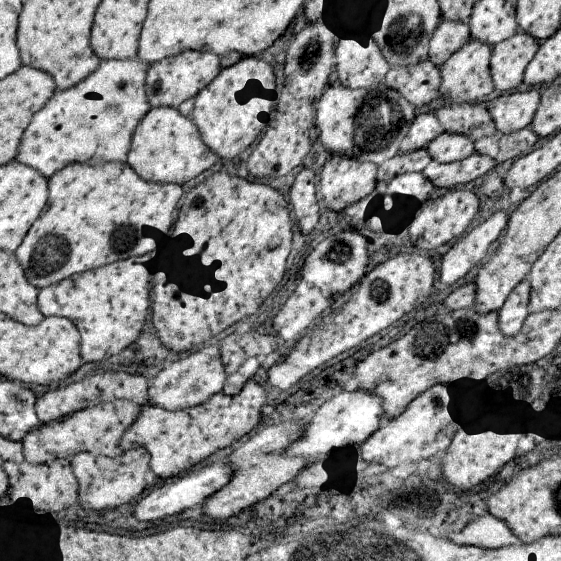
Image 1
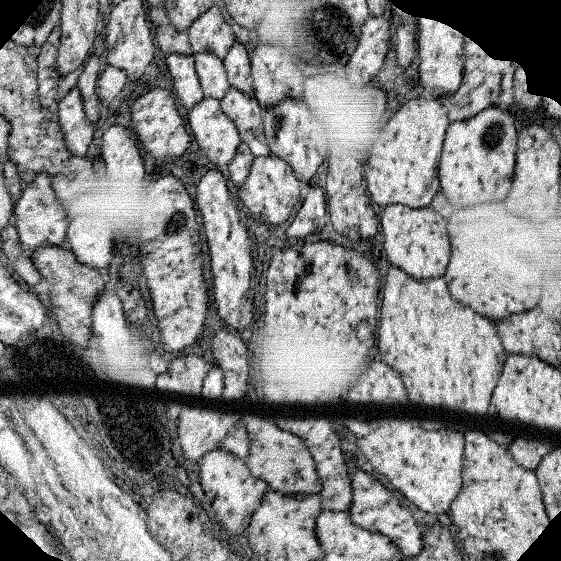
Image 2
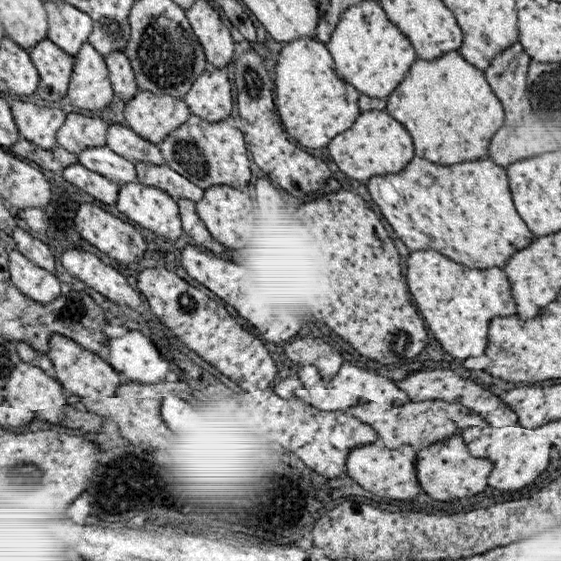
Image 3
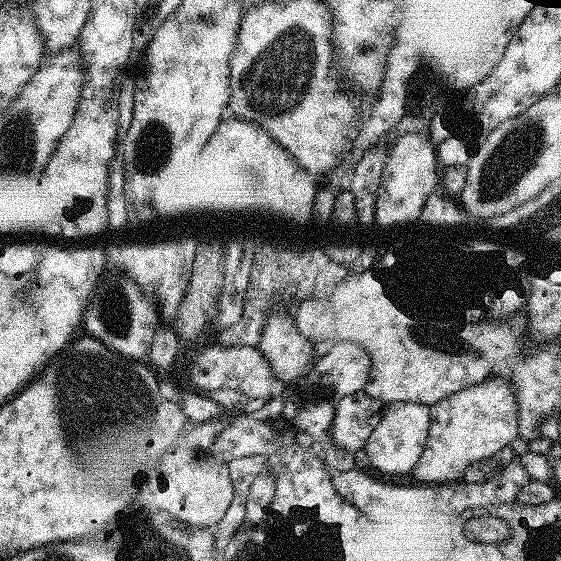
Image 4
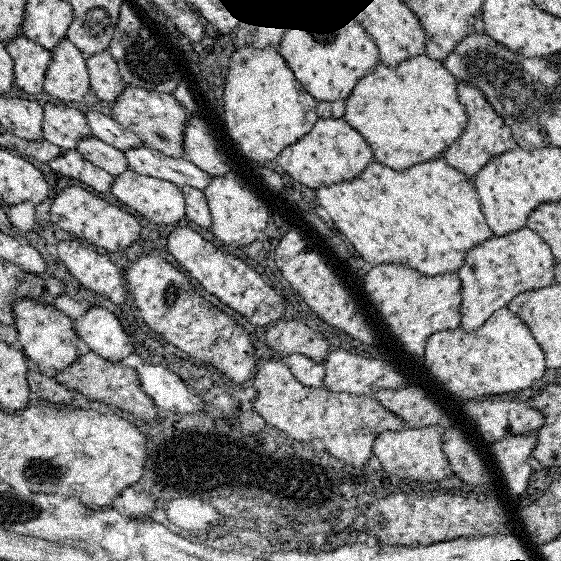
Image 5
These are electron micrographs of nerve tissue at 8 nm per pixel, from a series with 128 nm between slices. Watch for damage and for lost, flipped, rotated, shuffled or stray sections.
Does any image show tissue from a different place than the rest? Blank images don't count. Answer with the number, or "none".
4

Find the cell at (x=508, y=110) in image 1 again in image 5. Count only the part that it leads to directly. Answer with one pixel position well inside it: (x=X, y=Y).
(x=23, y=118)

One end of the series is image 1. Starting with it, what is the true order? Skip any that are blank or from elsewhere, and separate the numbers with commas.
1, 3, 2, 5

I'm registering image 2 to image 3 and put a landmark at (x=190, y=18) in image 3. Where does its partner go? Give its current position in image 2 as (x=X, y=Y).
(x=371, y=24)

